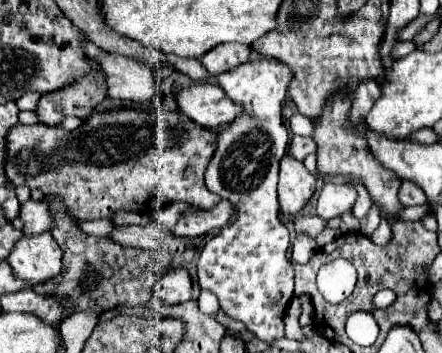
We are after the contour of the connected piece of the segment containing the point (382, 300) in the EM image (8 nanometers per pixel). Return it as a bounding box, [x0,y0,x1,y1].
[374,290,396,308]

